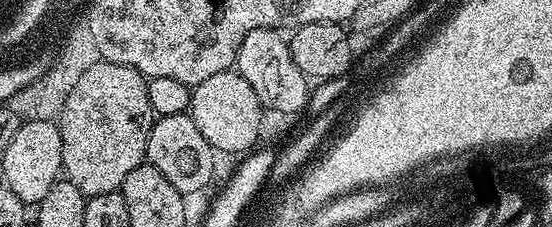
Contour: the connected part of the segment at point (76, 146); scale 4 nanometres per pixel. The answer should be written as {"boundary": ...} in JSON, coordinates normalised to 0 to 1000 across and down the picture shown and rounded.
{"boundary":[[[185,264],[176,273],[170,291],[159,295],[159,304],[145,330],[145,348],[138,352],[130,392],[123,401],[121,445],[116,454],[112,498],[107,507],[101,537],[105,573],[109,577],[109,612],[112,617],[112,753],[118,793],[127,797],[139,824],[156,872],[219,837],[225,789],[232,789],[232,767],[236,767],[237,753],[246,753],[246,736],[254,736],[264,709],[268,595],[275,577],[275,559],[283,529],[279,493],[275,489],[275,463],[268,454],[268,383],[264,379],[264,361],[266,344],[259,339],[254,313]]]}

